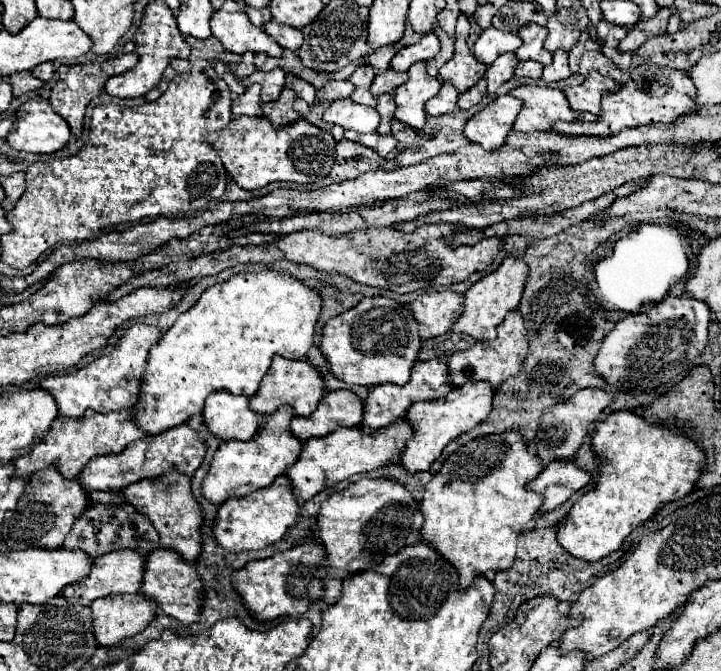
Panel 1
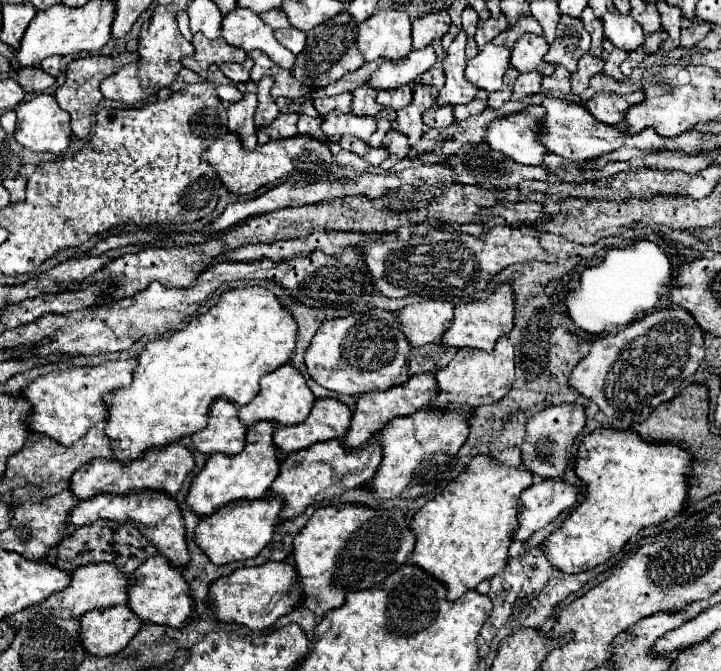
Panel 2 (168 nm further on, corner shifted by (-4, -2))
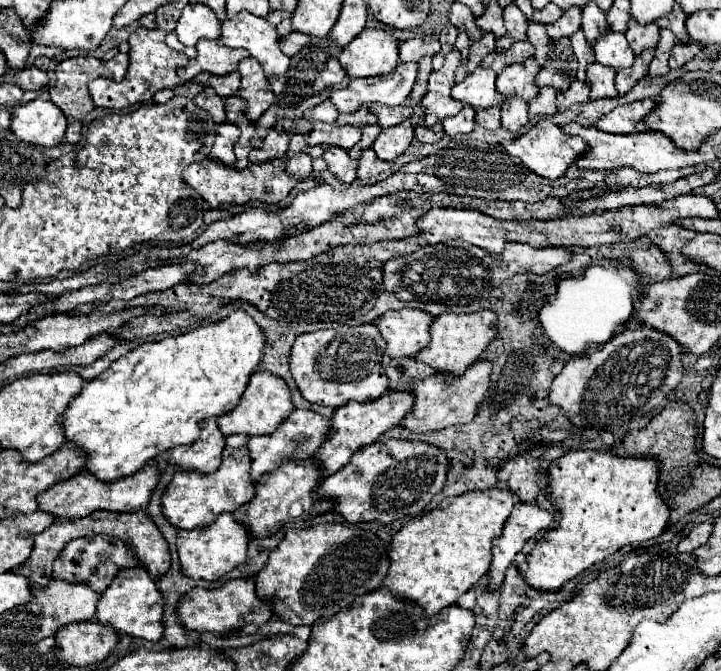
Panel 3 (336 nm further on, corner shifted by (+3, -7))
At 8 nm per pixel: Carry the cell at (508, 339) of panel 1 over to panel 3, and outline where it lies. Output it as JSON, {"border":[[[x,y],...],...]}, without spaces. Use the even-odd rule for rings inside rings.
{"border":[[[478,360],[466,368],[462,376],[446,376],[436,374],[426,380],[416,382],[412,388],[416,400],[414,408],[406,418],[402,420],[402,426],[406,426],[412,432],[430,432],[430,430],[442,430],[446,426],[456,426],[456,424],[466,424],[474,420],[478,402],[484,400],[488,388],[490,388],[490,372],[492,372],[492,362]]]}

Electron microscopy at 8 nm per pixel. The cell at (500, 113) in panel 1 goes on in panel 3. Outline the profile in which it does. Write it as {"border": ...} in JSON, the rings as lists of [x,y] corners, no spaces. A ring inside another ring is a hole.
{"border":[[[542,118],[538,124],[534,124],[520,138],[502,142],[502,146],[506,148],[508,154],[518,156],[524,162],[524,166],[528,166],[534,174],[544,176],[544,178],[562,176],[562,172],[566,172],[566,168],[576,160],[576,154],[582,154],[586,150],[586,142],[582,142],[580,138],[570,138],[568,134],[562,134],[562,130],[546,118]]]}

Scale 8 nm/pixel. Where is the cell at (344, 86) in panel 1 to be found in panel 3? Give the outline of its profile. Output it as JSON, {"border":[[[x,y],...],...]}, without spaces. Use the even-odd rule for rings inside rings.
{"border":[[[324,100],[322,104],[306,110],[306,112],[304,112],[304,118],[310,120],[310,122],[316,122],[316,120],[336,122],[336,118],[338,118],[338,108],[334,108],[334,104],[332,104],[330,100]]]}

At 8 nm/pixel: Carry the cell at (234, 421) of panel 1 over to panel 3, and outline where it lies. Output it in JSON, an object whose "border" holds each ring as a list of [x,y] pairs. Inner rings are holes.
{"border":[[[206,418],[200,422],[200,438],[188,446],[176,446],[170,450],[168,460],[184,470],[198,470],[210,474],[220,468],[222,450],[226,436],[220,432],[216,418]]]}

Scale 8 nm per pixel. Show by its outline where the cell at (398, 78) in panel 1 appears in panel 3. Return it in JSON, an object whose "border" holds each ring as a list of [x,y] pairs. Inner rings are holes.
{"border":[[[370,104],[370,112],[374,112],[378,116],[378,124],[382,128],[386,126],[396,126],[398,122],[406,120],[410,114],[412,114],[412,108],[410,106],[386,106],[386,104]]]}

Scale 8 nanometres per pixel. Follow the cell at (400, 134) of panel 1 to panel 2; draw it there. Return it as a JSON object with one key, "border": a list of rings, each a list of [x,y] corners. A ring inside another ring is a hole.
{"border":[[[389,131],[381,143],[383,149],[389,151],[389,157],[391,161],[401,161],[405,159],[405,155],[409,153],[409,143],[407,143],[407,137],[401,137],[401,133],[397,131]]]}

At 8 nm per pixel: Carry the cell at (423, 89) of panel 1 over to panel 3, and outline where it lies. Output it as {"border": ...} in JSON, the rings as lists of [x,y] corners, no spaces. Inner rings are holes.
{"border":[[[416,106],[414,114],[410,118],[406,118],[406,122],[384,128],[380,132],[380,136],[374,140],[376,156],[382,160],[396,160],[412,144],[414,128],[416,128],[416,124],[420,124],[422,114],[424,114],[424,108]]]}

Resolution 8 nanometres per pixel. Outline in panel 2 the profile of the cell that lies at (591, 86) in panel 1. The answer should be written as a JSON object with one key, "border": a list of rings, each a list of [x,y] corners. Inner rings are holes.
{"border":[[[597,93],[593,99],[585,103],[587,111],[601,123],[617,125],[625,119],[625,113],[629,107],[641,103],[645,99],[645,93],[629,93],[629,95],[607,95]]]}

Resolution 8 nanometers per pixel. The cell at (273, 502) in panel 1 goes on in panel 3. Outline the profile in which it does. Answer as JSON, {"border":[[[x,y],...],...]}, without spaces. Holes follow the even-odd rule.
{"border":[[[224,512],[212,522],[210,526],[204,528],[194,528],[194,530],[180,530],[178,532],[178,556],[180,564],[186,576],[190,578],[204,578],[204,580],[218,580],[220,576],[228,574],[236,566],[240,566],[246,560],[248,554],[248,542],[252,538],[252,532],[248,526],[238,524],[236,518],[232,518],[230,512]]]}

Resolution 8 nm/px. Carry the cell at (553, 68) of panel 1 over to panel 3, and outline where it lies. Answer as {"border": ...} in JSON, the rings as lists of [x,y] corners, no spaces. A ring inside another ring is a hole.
{"border":[[[552,86],[540,88],[538,96],[530,102],[530,116],[554,114],[556,112],[556,94],[558,94],[558,90]]]}

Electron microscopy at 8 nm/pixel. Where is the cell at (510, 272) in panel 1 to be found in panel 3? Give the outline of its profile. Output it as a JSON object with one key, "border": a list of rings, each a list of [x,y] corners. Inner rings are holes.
{"border":[[[480,310],[472,314],[440,314],[434,318],[430,326],[430,344],[420,350],[414,358],[438,368],[440,372],[448,372],[450,376],[462,374],[472,362],[480,358],[484,348],[496,338],[498,334],[498,316],[492,310]]]}

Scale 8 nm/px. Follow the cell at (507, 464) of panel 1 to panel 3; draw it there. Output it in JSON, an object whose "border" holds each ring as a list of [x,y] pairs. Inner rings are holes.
{"border":[[[506,484],[488,490],[470,490],[446,498],[436,510],[416,516],[394,534],[390,544],[390,570],[384,586],[398,598],[412,598],[426,614],[434,616],[470,590],[492,562],[492,540],[502,534],[514,506],[514,494]]]}

